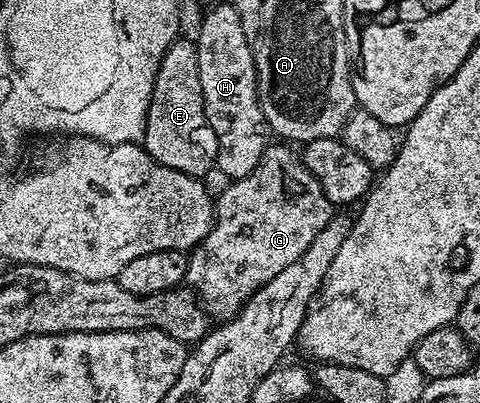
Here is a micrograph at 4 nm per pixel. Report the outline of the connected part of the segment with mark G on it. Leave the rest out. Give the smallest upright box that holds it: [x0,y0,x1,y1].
[185,143,335,323]

